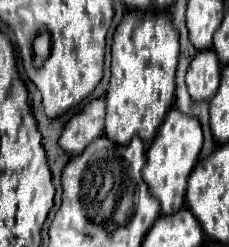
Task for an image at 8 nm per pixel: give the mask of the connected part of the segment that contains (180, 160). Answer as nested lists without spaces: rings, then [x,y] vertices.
[[[175,106],[167,112],[155,140],[151,142],[147,150],[147,168],[143,170],[143,178],[147,184],[151,184],[151,192],[155,192],[163,214],[177,212],[185,204],[185,186],[187,176],[191,174],[191,168],[195,168],[199,152],[203,144],[203,132],[199,120],[195,120],[189,114],[179,112]]]

